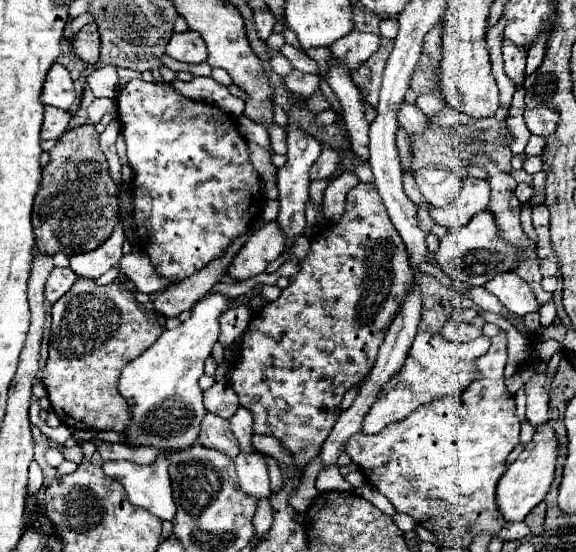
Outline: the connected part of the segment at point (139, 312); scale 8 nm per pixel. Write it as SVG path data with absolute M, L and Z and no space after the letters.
M77 279L77 285L69 289L61 301L57 301L51 309L53 327L51 327L51 345L49 345L49 359L43 369L41 381L47 389L49 401L61 423L73 429L97 429L97 431L123 431L129 423L129 405L117 391L117 381L121 369L147 351L157 337L163 333L159 327L157 317L143 309L135 293L125 287L123 281L115 279L109 285L97 285L93 279Z

